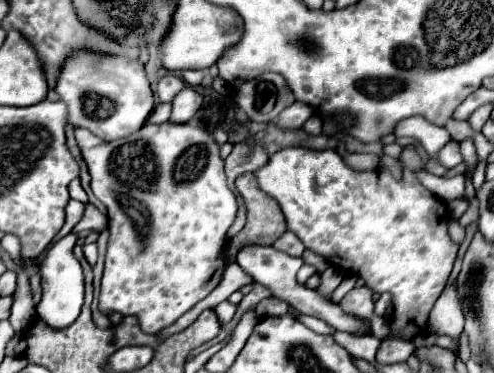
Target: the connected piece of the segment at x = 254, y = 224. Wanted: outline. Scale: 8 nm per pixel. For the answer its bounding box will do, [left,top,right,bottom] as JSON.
[227,173,285,261]

